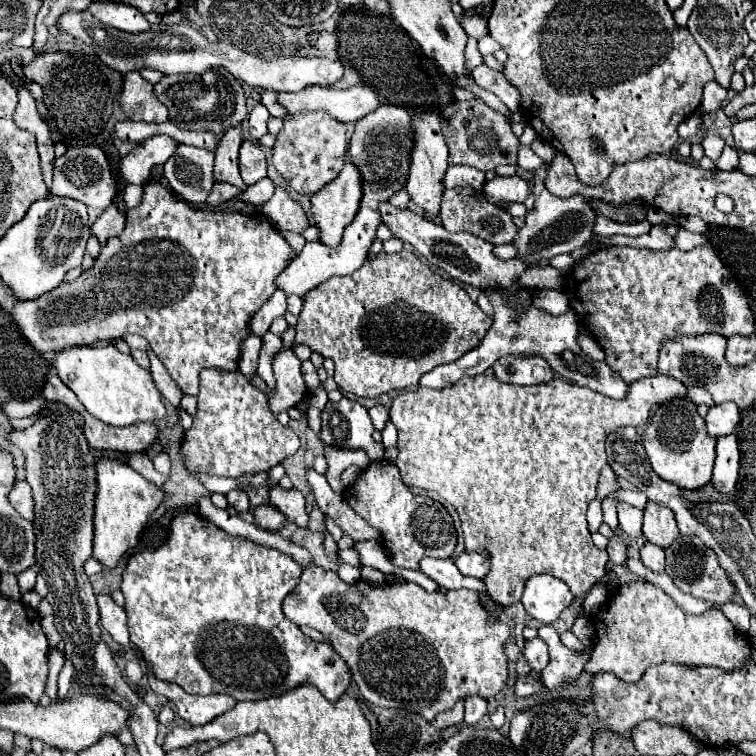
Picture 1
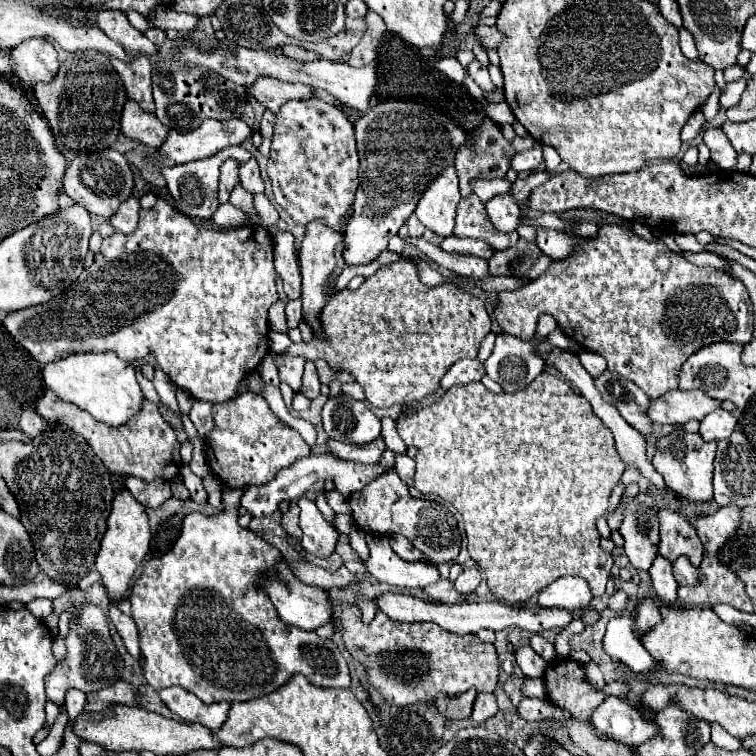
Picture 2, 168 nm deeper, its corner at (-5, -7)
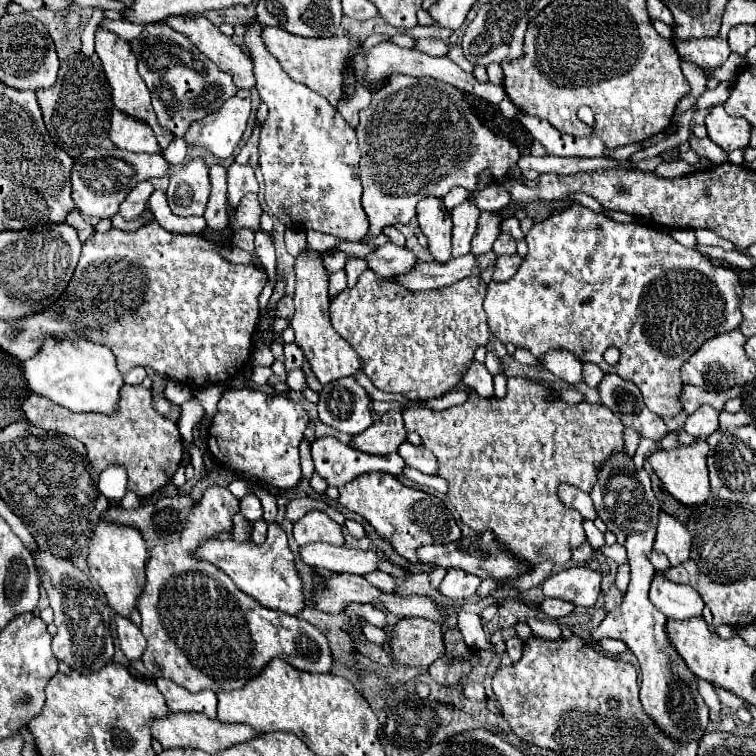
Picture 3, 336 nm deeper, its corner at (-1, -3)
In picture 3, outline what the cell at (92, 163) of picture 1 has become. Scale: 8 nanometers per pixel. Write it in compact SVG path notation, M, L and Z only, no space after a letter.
M91 148L85 150L73 164L73 202L77 210L93 218L111 218L119 212L125 196L143 180L161 178L169 170L169 162L161 154L133 154L119 148Z

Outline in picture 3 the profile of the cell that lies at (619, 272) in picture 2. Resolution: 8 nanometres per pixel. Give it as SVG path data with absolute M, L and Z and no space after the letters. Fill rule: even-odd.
M571 204L569 208L561 210L561 212L555 212L553 216L549 216L547 220L543 222L535 222L533 228L525 234L525 240L527 240L527 256L523 260L523 264L519 266L517 274L507 280L507 282L501 282L501 284L495 284L491 282L489 288L487 288L487 296L485 296L485 312L487 312L487 318L489 318L489 330L493 332L493 336L507 344L511 342L513 346L517 348L529 348L531 354L541 360L549 350L569 350L573 352L575 358L579 358L581 362L593 362L597 364L605 374L617 374L619 378L623 380L631 380L633 384L637 384L637 388L641 390L643 394L643 400L647 404L647 408L655 414L659 414L661 418L667 418L667 416L675 416L679 414L683 408L681 408L681 402L679 402L679 396L681 396L681 390L683 390L683 382L679 378L679 370L681 366L689 360L691 354L695 354L699 350L699 346L717 336L717 334L723 334L723 332L731 332L735 328L739 328L741 324L741 310L739 310L739 300L741 300L741 282L739 282L739 276L735 270L731 268L723 268L723 266L715 266L711 260L707 260L703 254L699 254L697 250L691 250L691 248L685 248L681 246L675 238L671 238L667 232L659 232L655 228L649 228L645 224L639 224L639 222L629 222L629 224L619 224L619 222L613 222L609 218L605 218L603 214L599 212L593 212L581 204ZM609 346L617 346L621 350L621 360L617 366L609 366L605 360L603 360L603 352L609 348Z

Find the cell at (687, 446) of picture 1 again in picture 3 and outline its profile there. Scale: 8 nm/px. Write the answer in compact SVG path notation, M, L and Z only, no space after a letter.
M697 440L689 446L677 446L673 450L655 450L647 460L669 494L677 502L681 502L685 506L693 506L693 504L703 504L711 496L709 478L707 478L707 464L705 464L707 452L709 452L707 442Z

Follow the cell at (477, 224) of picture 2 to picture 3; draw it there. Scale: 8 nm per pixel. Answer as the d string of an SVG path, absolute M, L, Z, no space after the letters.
M501 234L497 240L495 240L495 244L493 244L493 252L497 254L497 256L501 256L501 254L515 254L517 252L517 242L513 240L513 236L511 234Z

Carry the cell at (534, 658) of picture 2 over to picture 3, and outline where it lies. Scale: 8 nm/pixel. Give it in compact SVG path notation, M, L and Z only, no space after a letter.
M513 636L513 638L509 638L505 642L505 646L507 646L507 654L509 654L511 662L517 662L521 658L521 654L523 654L523 642L517 636Z

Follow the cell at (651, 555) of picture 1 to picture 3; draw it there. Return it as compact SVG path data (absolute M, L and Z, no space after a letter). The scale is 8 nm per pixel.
M659 574L653 578L649 598L667 620L689 620L701 616L705 606L697 590L665 580L665 576Z

